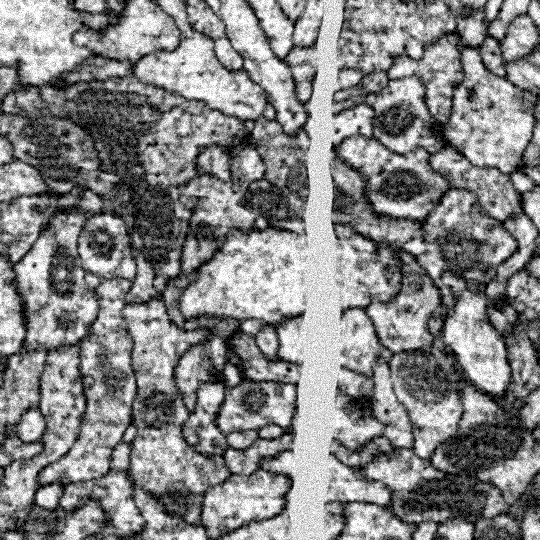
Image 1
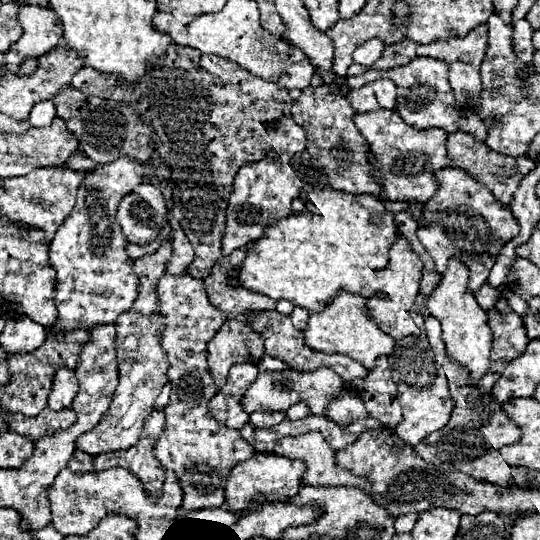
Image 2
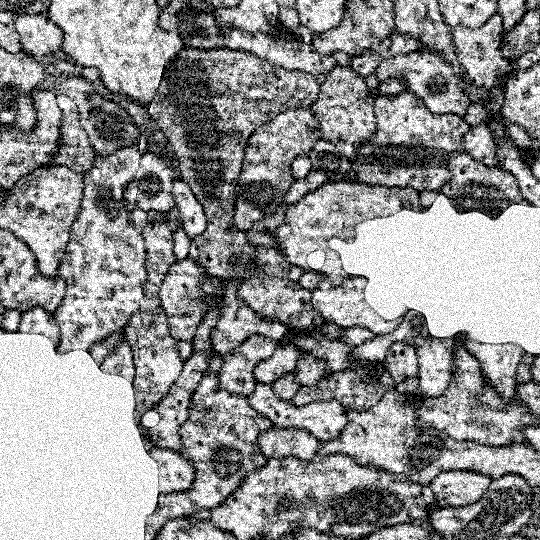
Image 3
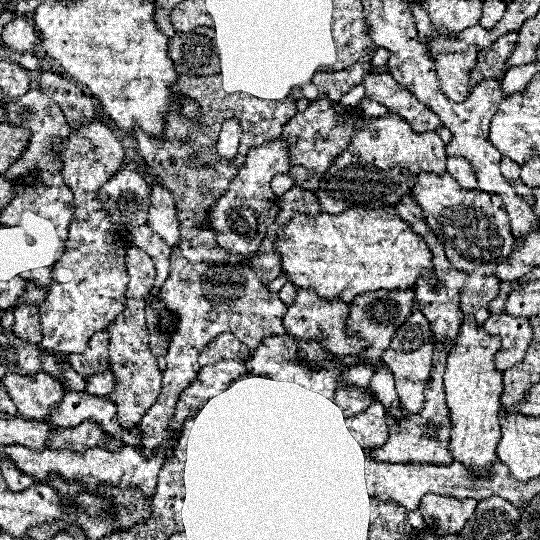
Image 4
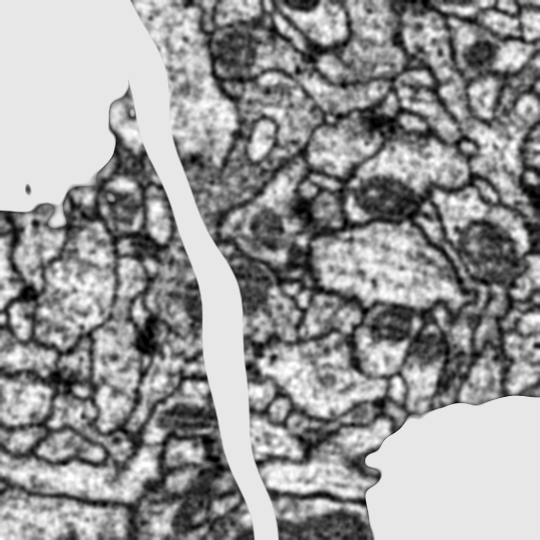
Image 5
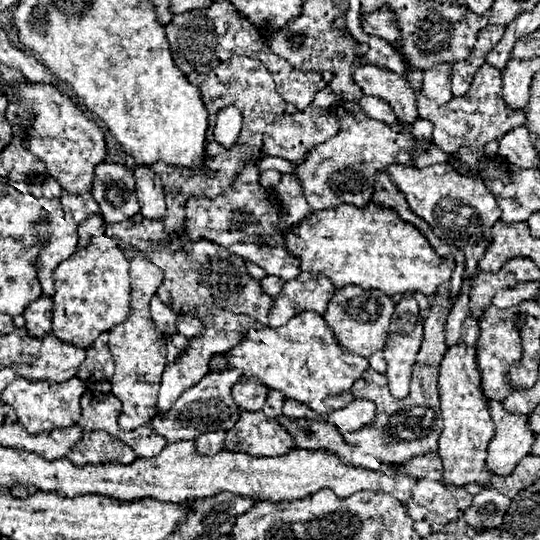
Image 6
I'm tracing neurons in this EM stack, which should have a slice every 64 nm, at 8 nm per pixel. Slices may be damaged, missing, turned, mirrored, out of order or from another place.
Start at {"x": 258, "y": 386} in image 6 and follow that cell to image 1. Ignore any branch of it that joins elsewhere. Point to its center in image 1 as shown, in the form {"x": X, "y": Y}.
{"x": 251, "y": 405}

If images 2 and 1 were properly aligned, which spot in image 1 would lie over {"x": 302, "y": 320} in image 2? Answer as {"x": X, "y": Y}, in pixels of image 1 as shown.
{"x": 266, "y": 336}

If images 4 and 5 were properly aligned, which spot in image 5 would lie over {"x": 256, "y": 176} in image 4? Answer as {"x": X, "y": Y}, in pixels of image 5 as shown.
{"x": 283, "y": 182}

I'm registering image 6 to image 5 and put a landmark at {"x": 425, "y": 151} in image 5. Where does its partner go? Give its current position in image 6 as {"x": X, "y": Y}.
{"x": 387, "y": 132}

